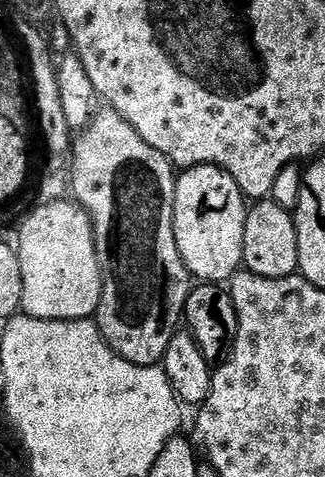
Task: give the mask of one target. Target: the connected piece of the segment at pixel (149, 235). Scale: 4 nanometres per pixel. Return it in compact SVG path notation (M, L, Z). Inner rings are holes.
M100 108L95 118L74 138L69 154L69 178L74 200L91 217L97 259L101 267L101 303L97 324L111 349L129 363L159 365L181 322L183 308L193 288L190 271L183 266L175 238L175 179L171 161L149 147L116 109Z

